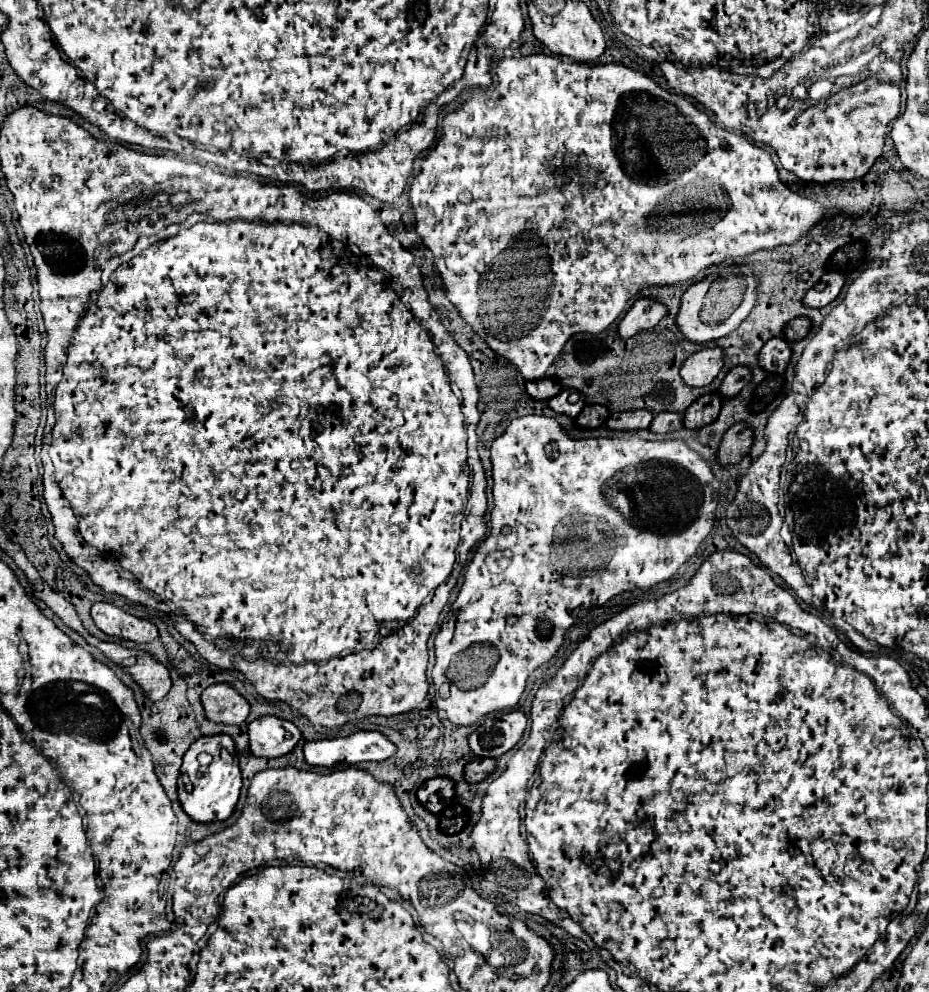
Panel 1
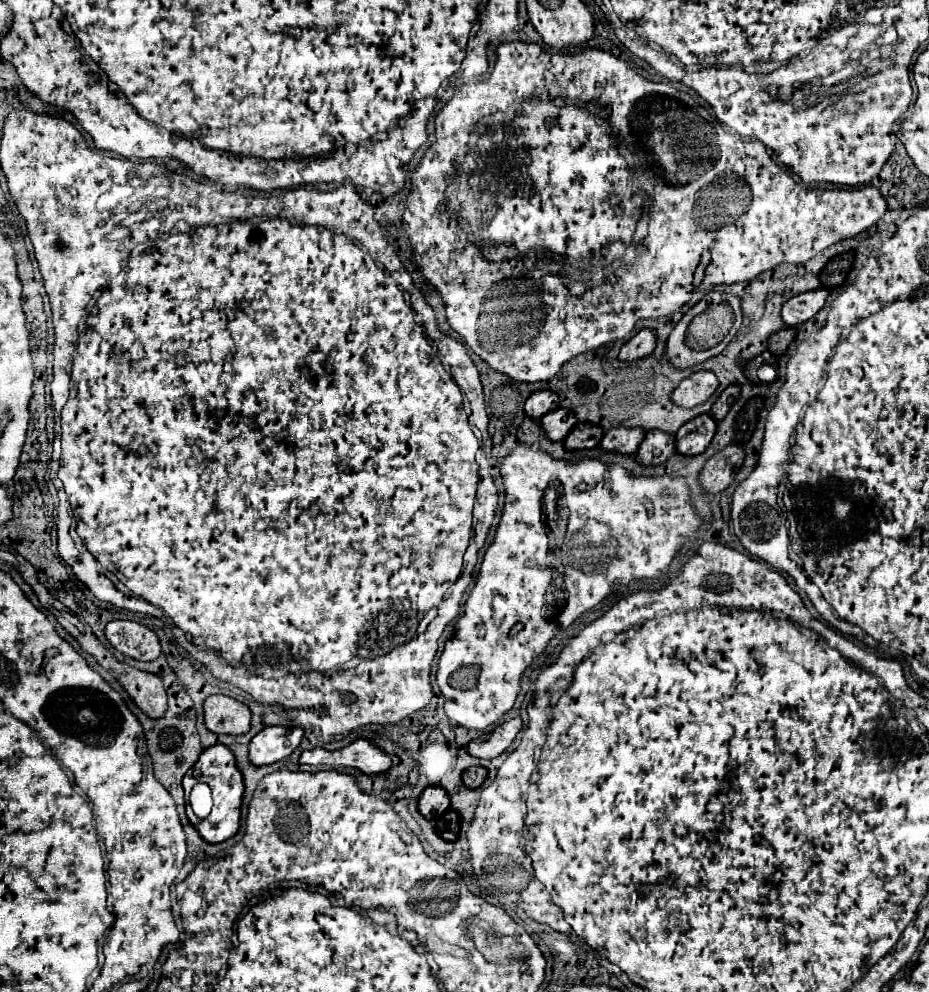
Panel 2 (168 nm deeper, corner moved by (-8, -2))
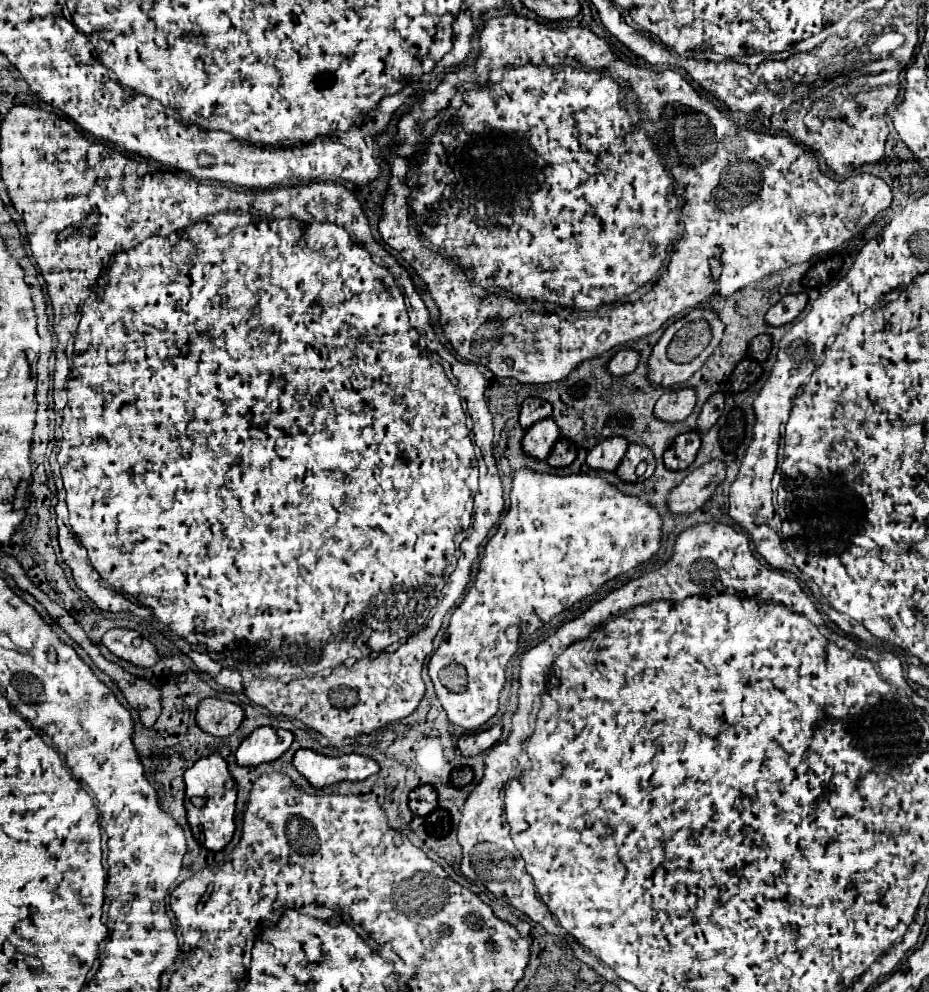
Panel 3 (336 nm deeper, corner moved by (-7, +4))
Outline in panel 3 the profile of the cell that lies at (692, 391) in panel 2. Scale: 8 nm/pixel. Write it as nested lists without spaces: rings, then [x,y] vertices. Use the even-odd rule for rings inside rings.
[[[692,388],[668,390],[656,402],[654,416],[662,422],[668,422],[668,424],[682,422],[692,414],[694,404],[696,404],[696,392]]]

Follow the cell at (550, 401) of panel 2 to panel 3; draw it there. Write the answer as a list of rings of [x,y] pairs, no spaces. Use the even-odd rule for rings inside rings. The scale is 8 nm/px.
[[[526,398],[518,416],[518,422],[522,426],[522,430],[528,430],[530,426],[534,426],[536,422],[548,418],[552,414],[552,406],[546,400],[540,398]]]

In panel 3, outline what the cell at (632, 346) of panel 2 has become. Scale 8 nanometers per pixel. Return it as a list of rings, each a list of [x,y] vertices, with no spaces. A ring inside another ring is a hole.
[[[620,350],[608,364],[608,372],[612,376],[626,376],[626,374],[632,374],[638,366],[638,352],[634,350]]]

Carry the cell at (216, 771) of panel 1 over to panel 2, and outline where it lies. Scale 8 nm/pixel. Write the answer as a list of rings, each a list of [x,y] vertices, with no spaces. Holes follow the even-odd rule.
[[[215,744],[215,746],[205,748],[201,752],[197,764],[193,764],[191,772],[183,778],[185,792],[189,794],[189,788],[193,788],[193,784],[197,784],[197,782],[205,782],[211,788],[211,792],[213,792],[213,810],[211,810],[211,814],[207,818],[197,818],[191,812],[191,808],[187,808],[189,822],[197,828],[201,838],[211,842],[211,844],[223,842],[223,840],[235,836],[237,830],[239,830],[239,810],[241,810],[241,800],[243,800],[243,790],[245,790],[245,784],[243,784],[245,780],[243,780],[241,770],[237,768],[235,754],[225,744]]]

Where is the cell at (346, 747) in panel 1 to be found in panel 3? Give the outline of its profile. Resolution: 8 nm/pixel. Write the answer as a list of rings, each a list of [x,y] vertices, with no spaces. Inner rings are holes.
[[[300,748],[294,754],[292,764],[314,788],[326,788],[344,780],[358,782],[380,770],[372,758],[366,758],[360,754],[330,758],[306,748]]]

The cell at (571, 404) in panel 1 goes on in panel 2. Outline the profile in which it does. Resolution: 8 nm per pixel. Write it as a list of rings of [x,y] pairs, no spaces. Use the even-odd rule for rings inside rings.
[[[567,408],[551,410],[549,414],[545,414],[545,416],[541,418],[541,426],[543,426],[543,430],[547,432],[547,436],[549,436],[551,440],[563,440],[575,424],[577,424],[577,418],[575,418],[575,414],[573,414],[571,410],[567,410]]]

